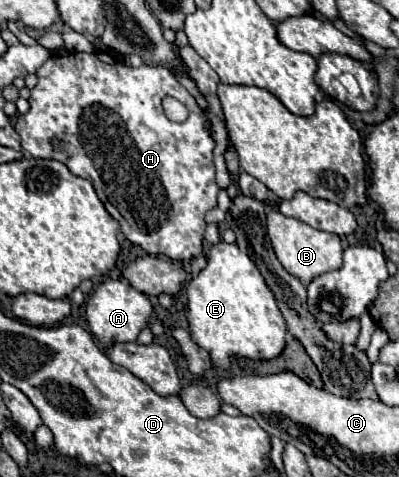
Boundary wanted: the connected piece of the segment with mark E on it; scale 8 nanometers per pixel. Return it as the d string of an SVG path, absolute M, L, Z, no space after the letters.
M217 243L207 253L205 269L191 279L187 287L187 323L191 339L209 353L213 367L229 369L231 357L245 357L245 359L275 359L285 347L285 319L275 303L273 293L265 285L257 265L239 251L237 245Z

